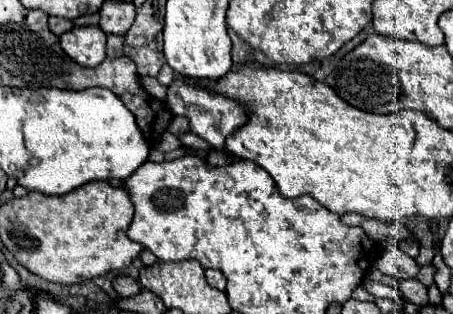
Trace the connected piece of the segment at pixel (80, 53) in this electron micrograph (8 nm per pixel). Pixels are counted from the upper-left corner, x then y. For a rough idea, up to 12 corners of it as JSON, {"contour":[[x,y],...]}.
{"contour":[[98,26],[60,36],[62,50],[80,66],[106,58],[106,34]]}

